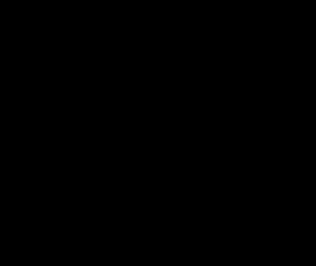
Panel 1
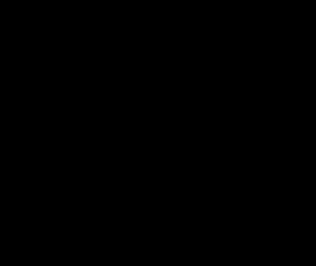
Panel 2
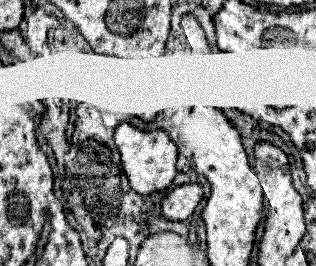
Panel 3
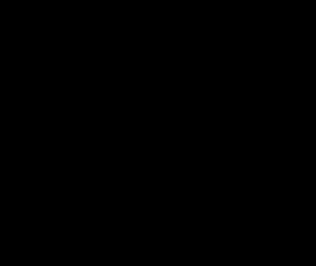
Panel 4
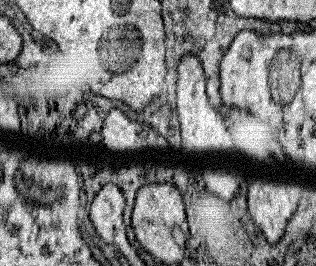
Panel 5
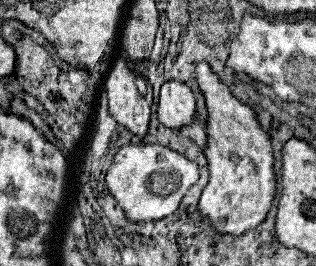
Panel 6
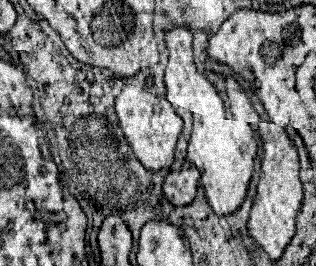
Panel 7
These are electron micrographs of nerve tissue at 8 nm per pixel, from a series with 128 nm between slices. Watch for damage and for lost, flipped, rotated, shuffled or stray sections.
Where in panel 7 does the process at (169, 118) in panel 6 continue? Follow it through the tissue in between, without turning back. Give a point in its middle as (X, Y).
(179, 187)

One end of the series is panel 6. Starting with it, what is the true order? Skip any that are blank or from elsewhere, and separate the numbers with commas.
6, 3, 5, 7

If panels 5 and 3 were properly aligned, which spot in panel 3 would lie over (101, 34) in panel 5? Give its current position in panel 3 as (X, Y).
(108, 0)

